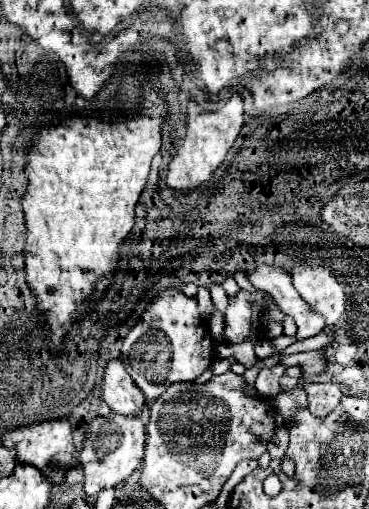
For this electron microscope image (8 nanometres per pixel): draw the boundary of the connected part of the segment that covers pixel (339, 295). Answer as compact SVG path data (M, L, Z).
M297 264L291 272L293 286L299 296L311 304L311 308L325 318L327 324L333 324L341 318L347 306L345 286L323 266Z

